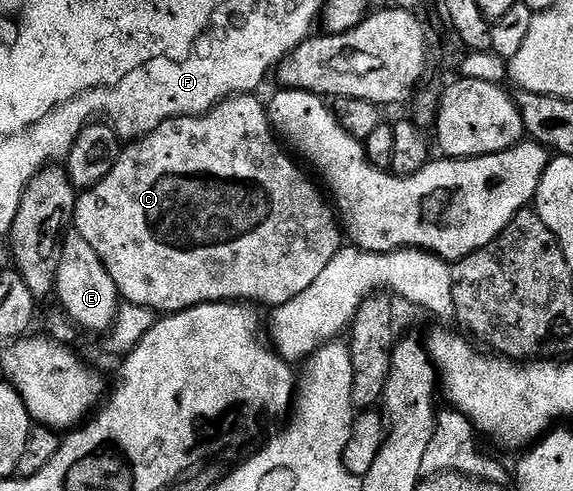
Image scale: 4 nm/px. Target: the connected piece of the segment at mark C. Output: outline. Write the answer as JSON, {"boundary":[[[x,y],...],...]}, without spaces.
{"boundary":[[[253,93],[237,94],[226,98],[206,114],[184,115],[182,118],[164,120],[154,131],[131,141],[116,160],[112,172],[108,172],[108,176],[104,176],[100,184],[79,193],[78,203],[74,209],[73,229],[80,236],[84,236],[84,240],[88,240],[92,248],[96,248],[96,256],[100,256],[108,276],[112,276],[119,295],[131,306],[144,306],[155,312],[176,314],[179,310],[203,306],[205,302],[239,304],[263,302],[264,305],[270,306],[269,308],[288,304],[288,300],[300,296],[300,292],[304,292],[304,288],[313,284],[320,277],[320,272],[328,268],[332,256],[336,256],[336,252],[344,245],[344,230],[336,217],[335,207],[328,201],[327,195],[323,191],[323,195],[318,191],[319,183],[317,181],[314,183],[282,151],[281,145],[283,146],[283,143],[270,123],[269,109]]]}

